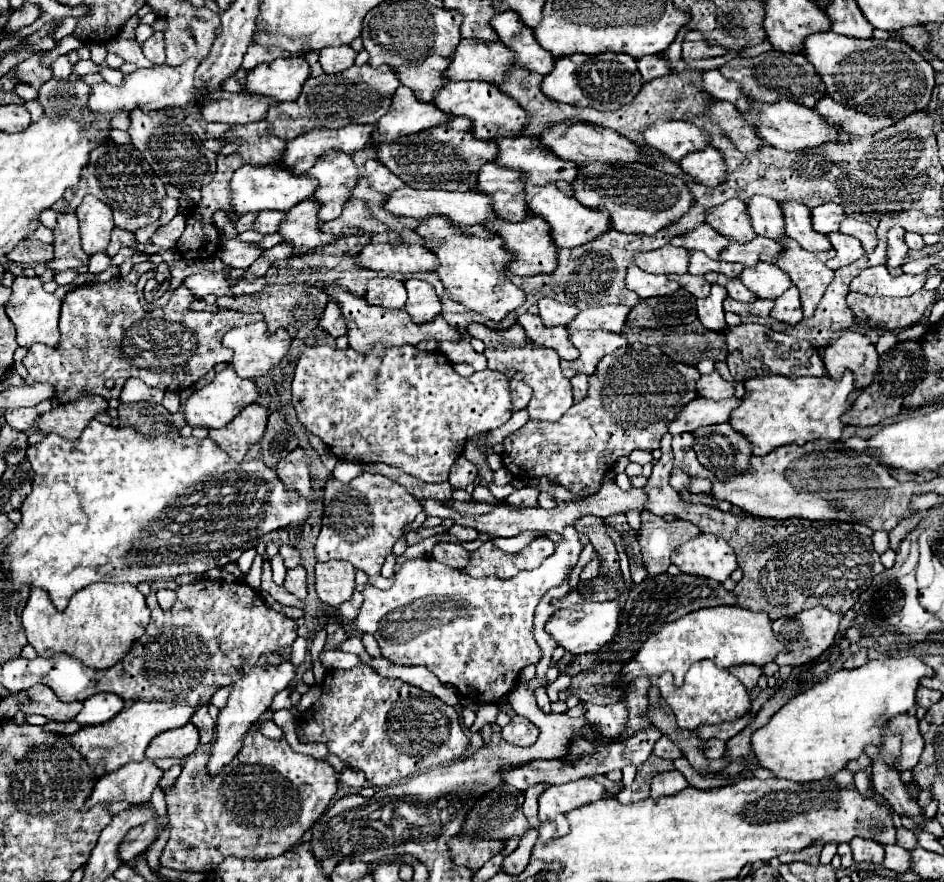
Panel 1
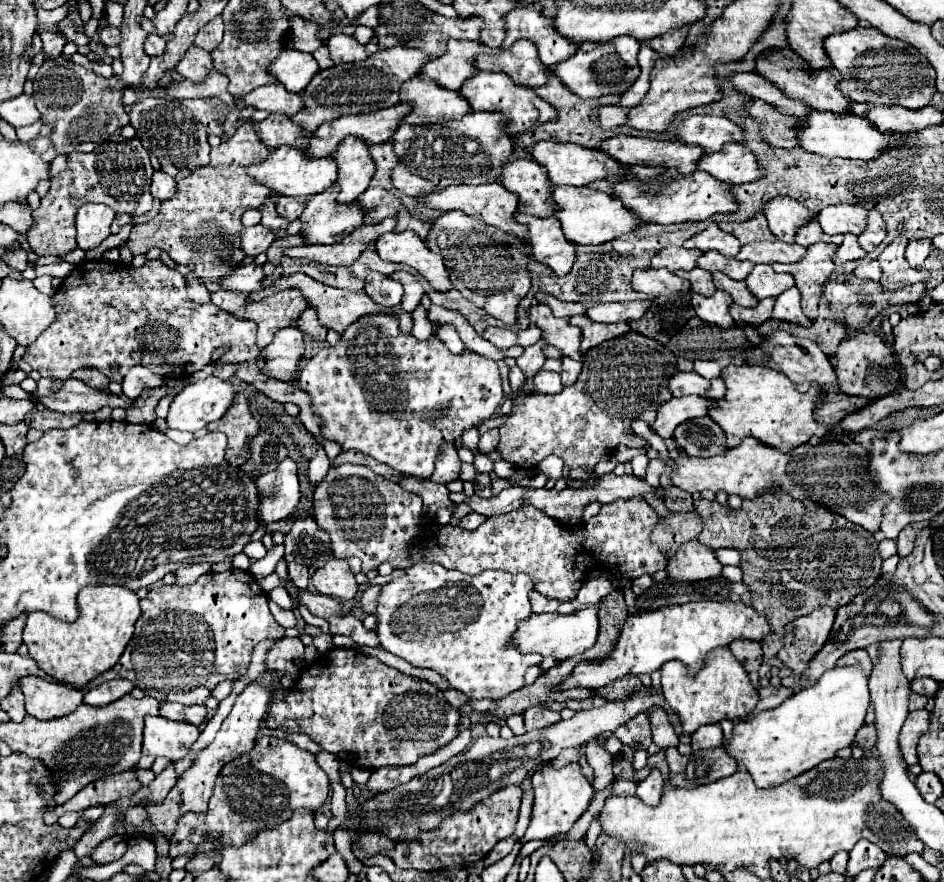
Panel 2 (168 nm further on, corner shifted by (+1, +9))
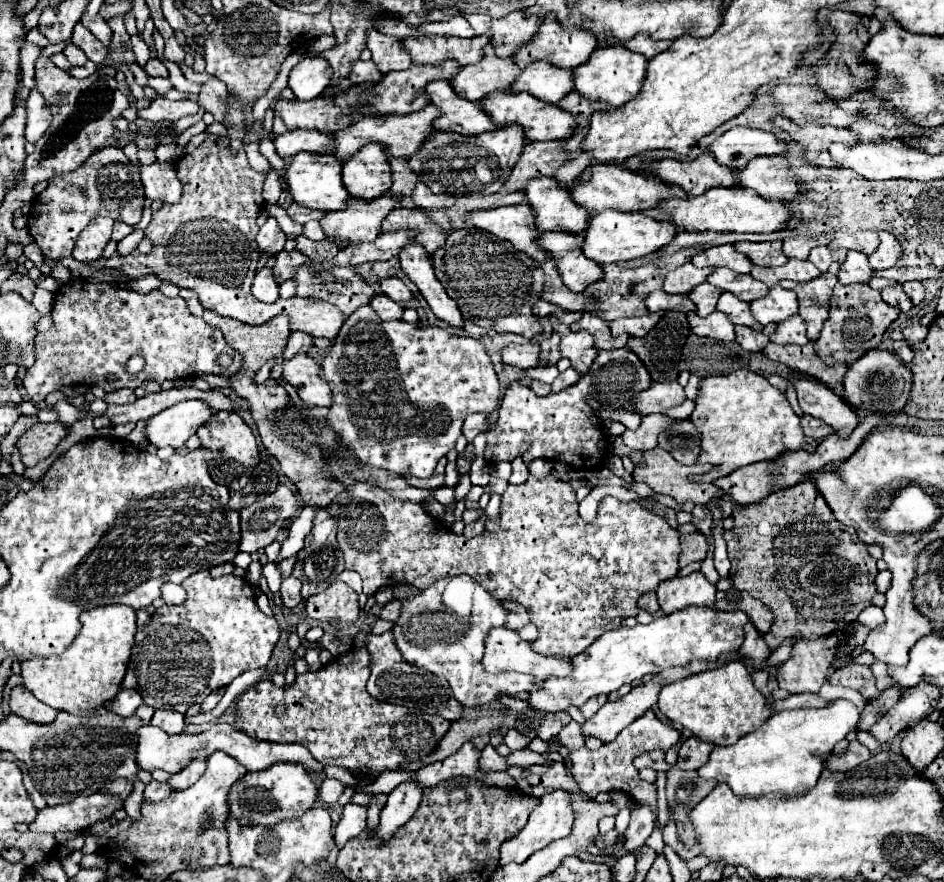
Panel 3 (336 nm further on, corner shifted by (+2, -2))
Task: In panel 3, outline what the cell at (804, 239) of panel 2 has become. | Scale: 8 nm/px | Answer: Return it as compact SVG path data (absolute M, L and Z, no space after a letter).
M819 246L819 248L813 248L811 254L809 254L809 262L813 262L821 272L827 272L831 262L845 262L845 256L847 256L847 250L829 250L827 246Z

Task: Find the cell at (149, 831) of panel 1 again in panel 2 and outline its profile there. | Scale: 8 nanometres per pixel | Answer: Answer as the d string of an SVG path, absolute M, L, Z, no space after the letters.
M114 835L114 837L102 841L102 843L94 849L92 859L94 859L96 863L104 865L104 863L110 863L110 861L120 859L120 857L126 853L126 849L128 849L126 837L124 837L124 835Z

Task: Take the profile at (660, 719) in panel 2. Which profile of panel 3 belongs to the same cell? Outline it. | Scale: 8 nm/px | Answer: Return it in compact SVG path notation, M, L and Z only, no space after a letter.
M645 712L639 720L631 722L625 730L619 732L619 736L613 742L605 742L599 750L589 750L589 748L579 748L579 750L571 750L569 758L573 762L573 774L575 774L575 782L579 784L579 788L589 796L595 798L599 792L625 792L629 794L633 800L637 800L639 804L649 804L649 808L657 808L657 789L655 784L651 784L637 778L637 768L633 766L633 760L641 754L641 752L649 752L649 750L663 750L667 752L671 746L675 746L679 742L681 734L677 730L673 730L671 726L665 726L663 722L657 720L657 716L651 712Z

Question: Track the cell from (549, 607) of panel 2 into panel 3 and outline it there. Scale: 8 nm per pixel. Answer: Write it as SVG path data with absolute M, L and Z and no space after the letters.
M505 602L505 608L507 608L507 612L509 612L507 624L505 624L507 628L517 630L517 628L529 624L529 614L527 614L527 610L525 610L521 604L517 604L517 602Z

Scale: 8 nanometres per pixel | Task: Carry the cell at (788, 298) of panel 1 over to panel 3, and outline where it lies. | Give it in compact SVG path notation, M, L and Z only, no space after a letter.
M791 316L789 320L781 322L777 326L777 332L773 334L773 342L775 344L799 344L799 346L805 346L809 342L809 338L805 336L805 322L801 320L801 316Z

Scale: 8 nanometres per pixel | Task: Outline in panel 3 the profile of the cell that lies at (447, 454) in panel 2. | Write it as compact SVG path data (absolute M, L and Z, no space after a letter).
M441 458L437 462L437 468L433 472L433 476L429 480L419 480L415 476L403 476L407 480L407 484L413 484L417 488L427 488L427 490L435 490L435 488L441 488L445 486L445 464L447 464L447 458Z

